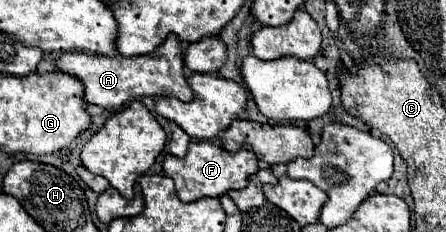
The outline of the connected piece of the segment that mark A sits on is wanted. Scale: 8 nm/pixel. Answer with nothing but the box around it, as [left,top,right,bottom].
[56,35,194,109]

